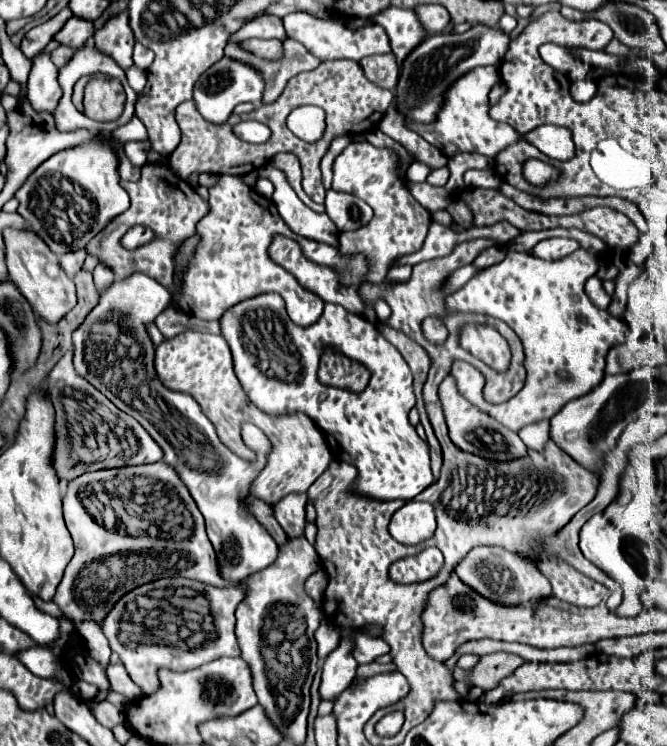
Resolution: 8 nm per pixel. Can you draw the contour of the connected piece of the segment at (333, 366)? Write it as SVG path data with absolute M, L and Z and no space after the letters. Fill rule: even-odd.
M331 347L325 348L319 362L319 380L324 385L352 392L362 392L369 384L369 372L363 364L337 354Z

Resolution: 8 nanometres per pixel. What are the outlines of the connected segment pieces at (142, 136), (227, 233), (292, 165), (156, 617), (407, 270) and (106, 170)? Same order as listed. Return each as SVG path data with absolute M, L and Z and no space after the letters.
M133 116L129 124L121 126L121 128L119 128L119 130L115 130L111 136L115 136L117 140L121 140L123 144L125 144L125 142L129 142L129 140L147 140L145 126L143 126L143 122L141 122L137 116Z
M221 176L213 188L209 188L211 212L197 224L199 242L181 272L177 304L185 314L197 316L201 320L219 320L225 310L265 292L279 292L285 302L289 316L299 326L309 326L319 320L324 308L319 296L307 292L297 284L297 280L287 270L277 270L277 264L269 258L267 248L275 234L285 234L301 244L305 256L319 264L335 266L341 272L345 284L357 284L367 274L367 262L363 256L341 256L337 248L297 236L281 220L275 204L249 188L241 176Z
M277 154L277 156L271 160L271 164L287 174L287 180L289 180L289 184L293 186L293 190L297 192L297 196L299 196L311 210L315 210L315 212L325 212L323 206L315 204L315 202L303 192L303 188L301 188L301 166L299 166L297 156L293 156L293 154Z
M159 578L121 596L109 616L105 616L103 632L111 650L119 654L129 678L143 690L143 694L151 694L159 688L159 668L185 672L221 656L239 656L239 644L235 636L235 608L243 596L245 590L241 588L215 588L189 578Z
M393 266L393 268L387 272L387 282L399 284L399 282L409 280L409 276L411 276L411 266Z
M83 144L83 146L77 146L77 148L71 148L71 150L65 150L65 152L59 152L55 156L51 156L49 160L45 160L41 164L41 168L37 168L29 178L27 182L23 184L23 188L15 194L15 198L19 201L19 214L27 220L27 224L31 226L31 230L39 230L39 232L47 232L43 228L43 222L33 214L33 211L29 208L29 194L34 191L36 184L39 183L41 178L49 176L49 172L57 172L61 176L65 176L69 182L77 182L81 184L81 188L85 188L93 200L97 200L97 220L95 220L95 230L91 232L91 238L93 234L101 232L115 216L123 214L127 208L129 208L129 196L127 192L119 186L119 174L117 174L117 166L119 166L119 160L113 152L113 148L109 148L109 144Z

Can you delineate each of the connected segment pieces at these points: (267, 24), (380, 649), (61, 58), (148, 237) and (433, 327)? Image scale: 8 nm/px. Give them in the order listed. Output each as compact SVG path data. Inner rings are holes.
M263 14L251 22L247 22L239 32L235 32L231 36L229 42L233 40L249 40L249 38L277 38L277 40L285 40L285 28L283 28L283 20L271 14Z
M361 632L357 634L357 640L355 640L355 660L359 664L369 664L373 662L375 658L383 656L389 652L389 644L385 640L377 640L377 638L367 638L363 636Z
M59 46L57 50L53 50L51 52L51 60L53 60L53 64L57 66L57 68L63 68L73 56L75 56L75 52L77 52L77 48L69 48L69 46Z
M135 226L133 230L127 232L127 236L123 238L123 244L129 246L129 248L141 248L149 242L153 242L153 232L149 228L143 228L143 226Z
M427 318L423 322L423 332L435 344L441 344L447 340L447 328L443 326L443 322L439 318Z

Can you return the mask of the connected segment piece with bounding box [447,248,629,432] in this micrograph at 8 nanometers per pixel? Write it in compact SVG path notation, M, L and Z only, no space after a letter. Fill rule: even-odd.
M583 248L555 262L535 258L529 252L511 250L507 252L503 262L481 270L463 288L447 296L449 298L447 308L453 312L479 312L479 314L487 314L487 316L507 322L507 326L521 338L523 350L525 350L525 370L527 370L525 386L517 396L513 396L505 404L489 404L483 398L485 376L467 362L455 362L451 368L451 376L457 380L459 392L471 404L475 404L477 408L481 408L483 412L487 412L489 416L493 416L495 420L499 420L501 424L505 424L507 428L515 432L543 418L553 418L567 402L591 392L605 376L605 358L607 358L609 348L613 348L615 344L623 344L629 334L629 326L623 320L613 318L607 310L593 306L583 290L587 278L591 278L597 272L597 268L599 268L597 258L589 250L583 250Z

